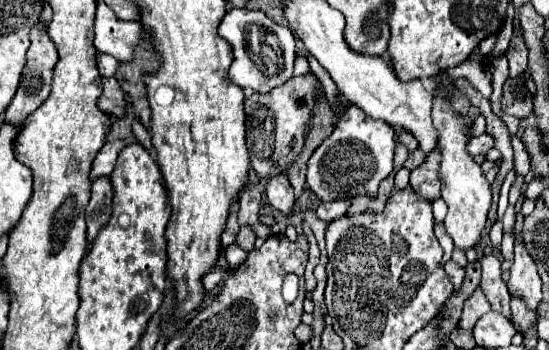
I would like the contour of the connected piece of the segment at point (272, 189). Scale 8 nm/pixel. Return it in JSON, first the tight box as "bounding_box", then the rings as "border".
{"bounding_box":[266,175,294,215],"border":[[[284,175],[270,177],[270,183],[266,187],[266,197],[274,209],[278,209],[282,215],[288,215],[294,207],[294,191],[290,183],[286,183]]]}

